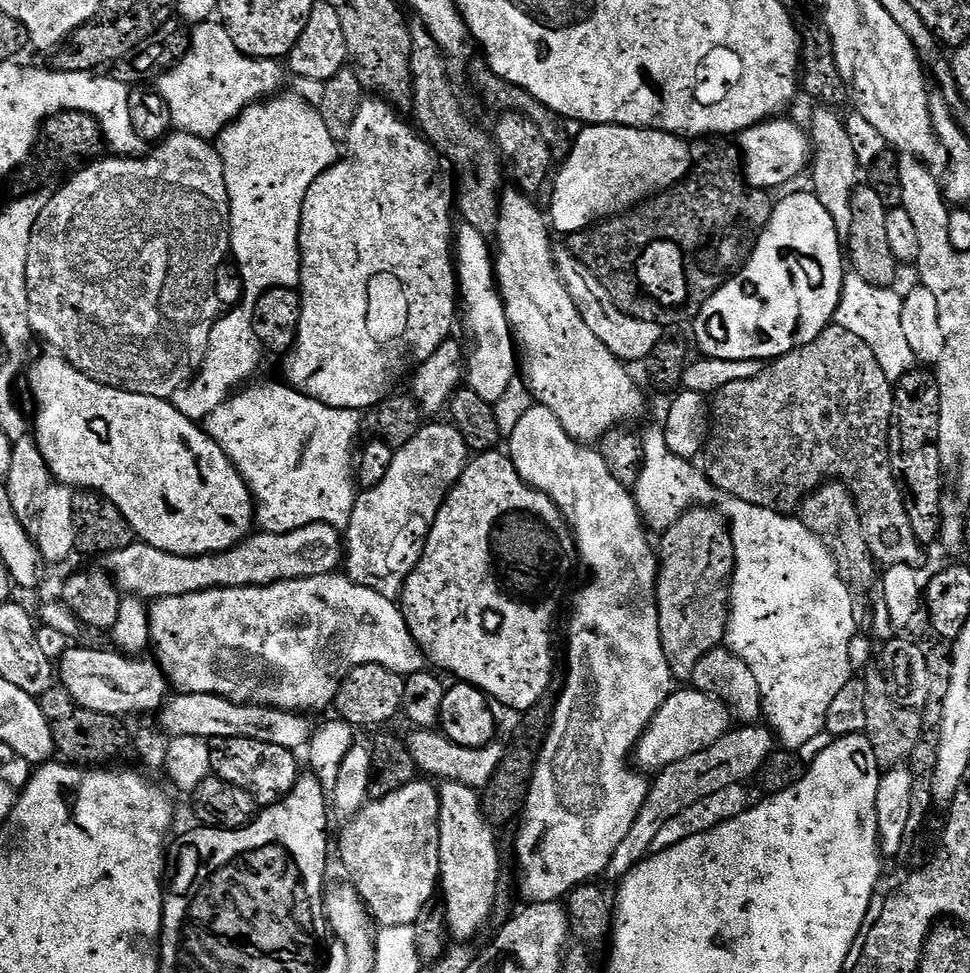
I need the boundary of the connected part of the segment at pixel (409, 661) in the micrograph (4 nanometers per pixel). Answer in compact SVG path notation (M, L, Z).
M347 574L305 576L303 580L279 580L277 584L263 584L249 588L211 588L205 592L171 596L151 601L148 616L149 630L152 635L150 648L153 653L156 651L155 663L160 665L160 669L168 677L169 685L176 687L177 684L181 693L224 696L239 704L267 705L270 708L281 708L287 712L311 714L310 712L316 712L319 708L331 709L335 705L340 685L356 667L377 664L405 678L425 671L426 668L425 654L418 646L417 640L410 634L399 603L366 586L355 584Z

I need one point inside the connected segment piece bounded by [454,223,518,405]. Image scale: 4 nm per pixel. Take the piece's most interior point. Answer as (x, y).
(492, 365)

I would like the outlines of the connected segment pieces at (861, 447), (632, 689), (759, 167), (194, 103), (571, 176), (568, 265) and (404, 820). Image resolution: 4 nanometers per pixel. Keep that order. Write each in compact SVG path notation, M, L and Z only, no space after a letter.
M833 322L822 330L822 334L818 334L818 338L814 338L814 342L810 342L801 348L796 348L793 352L787 352L784 356L776 357L775 360L771 361L770 366L772 367L770 388L768 388L770 394L766 396L766 402L762 400L760 404L750 404L750 410L758 410L758 414L746 412L742 422L738 420L736 430L734 430L732 424L724 424L724 428L710 430L710 435L702 453L702 461L704 460L702 471L707 476L708 481L711 482L713 488L716 489L717 493L733 496L742 502L750 502L754 506L762 506L775 512L792 514L799 509L800 505L804 503L804 499L812 491L825 482L832 482L834 477L840 476L840 472L844 472L844 476L856 476L856 480L852 480L852 497L856 500L856 509L860 511L860 521L862 522L862 530L866 534L866 542L869 546L880 544L880 552L878 548L879 563L884 566L905 564L917 570L923 569L926 548L914 534L914 526L910 526L910 518L906 514L906 506L904 505L900 488L896 485L896 477L892 471L892 463L888 453L888 431L892 425L892 415L888 413L888 392L894 388L894 384L882 372L882 368L878 364L878 358L870 350L870 346L862 341L861 338L858 338L853 331L843 329L842 326Z
M533 403L532 408L526 411L526 415L518 423L518 427L507 444L507 455L512 457L520 477L532 488L538 489L539 492L545 492L558 506L558 510L564 516L564 521L572 530L573 538L576 539L576 555L579 563L581 565L584 563L588 567L589 574L592 575L588 580L588 585L577 594L576 601L572 604L572 621L568 624L568 677L564 680L564 689L559 689L558 692L556 712L552 716L552 728L548 732L544 748L536 760L532 785L528 788L528 800L524 804L522 813L524 825L521 826L520 833L516 836L516 860L520 863L521 894L525 896L525 901L528 904L554 904L563 901L568 893L572 892L579 884L595 881L600 878L596 876L603 877L605 875L614 850L618 850L618 846L622 846L622 838L626 838L626 834L630 834L630 826L634 826L642 806L648 801L649 777L639 776L639 774L644 774L637 771L631 763L628 765L627 760L630 760L633 755L636 743L640 741L640 736L648 728L649 722L656 717L658 710L672 695L674 677L666 662L666 654L662 650L660 631L658 630L658 606L656 605L658 556L654 551L653 541L652 544L648 541L649 533L646 531L640 510L636 507L633 493L625 485L620 484L618 478L614 478L614 474L610 474L610 466L606 466L606 462L600 457L599 451L595 447L585 446L570 434L566 434L562 422L558 422L558 418L554 418L552 411L541 404Z
M773 118L763 124L755 124L739 133L738 155L742 161L744 179L751 188L773 190L805 175L810 164L810 136L792 120Z
M205 22L195 25L190 37L191 48L188 53L158 80L160 96L169 107L172 123L179 131L192 132L203 140L211 141L233 122L239 121L241 112L245 112L250 105L271 98L283 89L280 87L284 84L285 69L280 69L275 59L261 60L240 52L223 23Z
M594 124L579 130L580 137L577 135L573 139L568 157L559 165L551 185L553 188L550 224L555 231L557 228L565 234L581 232L583 228L599 224L601 220L621 215L680 183L689 170L689 145L681 137L672 136L668 132L658 132L654 128L627 128L621 124Z
M570 250L557 251L555 258L556 268L563 276L564 284L570 290L572 300L578 306L586 326L589 326L590 330L597 335L598 340L618 359L627 364L644 362L665 337L666 332L663 325L642 322L623 312L614 302L614 298L610 298L606 286L602 286L602 282L598 282L598 278L590 270L590 266L586 266L586 262L578 259Z
M424 778L411 780L406 786L402 786L402 790L394 790L394 794L390 794L381 800L372 800L364 805L356 815L344 824L344 833L340 836L340 860L344 863L344 868L353 876L354 887L358 895L364 900L364 904L368 907L368 911L375 923L380 928L386 927L406 927L415 925L416 919L422 914L422 910L427 904L433 903L434 897L437 895L438 885L440 882L440 866L439 866L439 794L435 783L429 782Z

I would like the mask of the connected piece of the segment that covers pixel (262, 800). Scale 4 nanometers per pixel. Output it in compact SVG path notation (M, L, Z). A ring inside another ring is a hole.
M214 737L207 743L212 767L211 775L238 786L257 805L274 804L274 798L281 800L286 796L286 790L291 790L302 775L302 770L294 770L298 757L291 748L283 748L250 737Z

